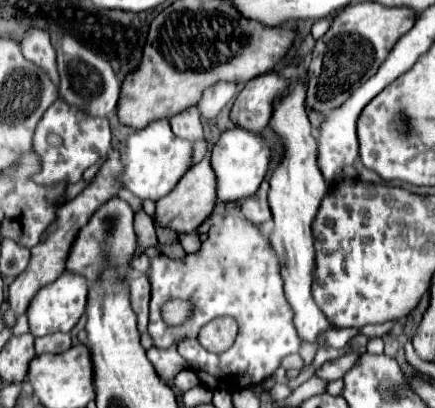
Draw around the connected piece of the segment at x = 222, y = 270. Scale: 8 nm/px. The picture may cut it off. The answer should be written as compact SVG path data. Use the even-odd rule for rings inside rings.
M239 211L227 213L221 225L213 225L197 253L187 253L183 259L169 259L163 253L151 257L149 283L149 335L153 345L167 349L177 343L177 339L185 337L183 345L177 345L177 351L187 361L187 369L193 371L199 383L211 391L241 391L261 385L281 367L281 361L287 355L301 351L293 311L283 291L281 261L259 227L249 223ZM171 299L191 303L191 313L181 325L167 325L161 317L163 305ZM223 315L237 321L239 335L227 351L211 353L197 345L197 333L205 323Z

